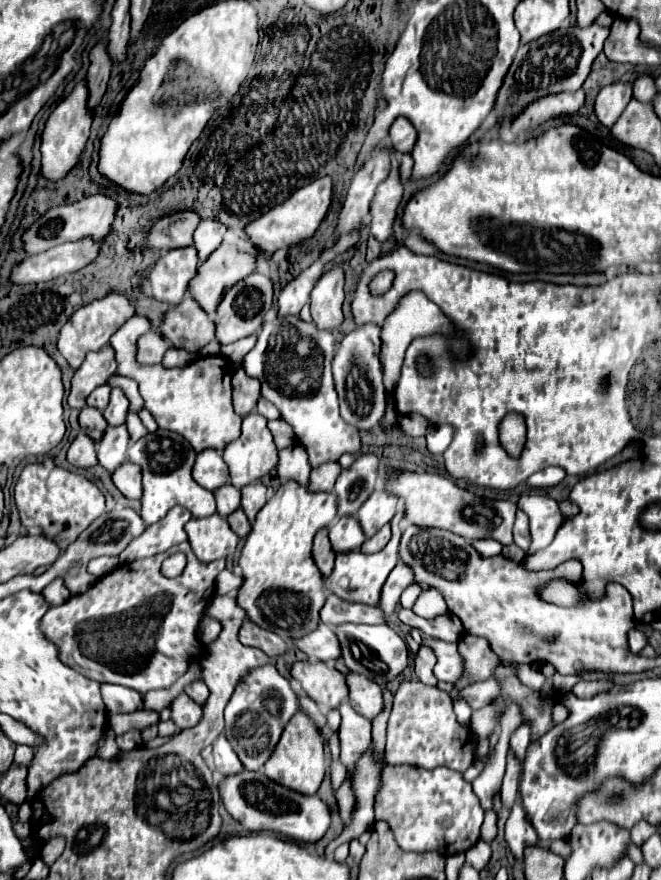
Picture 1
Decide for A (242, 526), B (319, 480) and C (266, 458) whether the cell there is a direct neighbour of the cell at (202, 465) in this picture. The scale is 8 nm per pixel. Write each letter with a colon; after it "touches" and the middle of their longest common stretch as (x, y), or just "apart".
A: apart
B: apart
C: touches (226, 466)

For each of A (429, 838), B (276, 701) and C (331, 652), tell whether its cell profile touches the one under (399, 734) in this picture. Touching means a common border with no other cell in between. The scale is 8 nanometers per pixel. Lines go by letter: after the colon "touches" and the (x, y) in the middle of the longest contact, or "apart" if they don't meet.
A: touches (425, 768)
B: apart
C: apart

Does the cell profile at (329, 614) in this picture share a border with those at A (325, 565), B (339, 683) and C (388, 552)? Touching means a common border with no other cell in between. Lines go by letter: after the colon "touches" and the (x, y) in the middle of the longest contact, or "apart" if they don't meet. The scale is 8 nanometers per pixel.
A: apart
B: apart
C: touches (349, 600)

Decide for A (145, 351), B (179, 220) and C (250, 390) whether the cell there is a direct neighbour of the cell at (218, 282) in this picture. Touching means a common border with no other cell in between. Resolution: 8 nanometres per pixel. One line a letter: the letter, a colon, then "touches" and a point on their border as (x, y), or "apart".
A: apart
B: apart
C: apart

